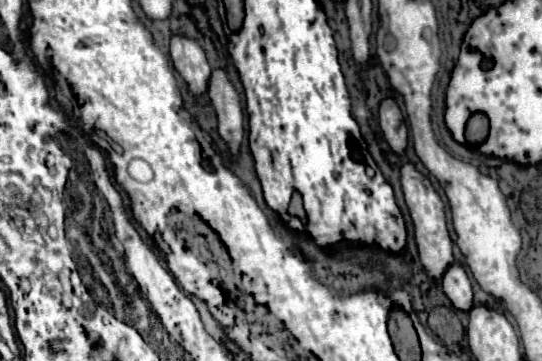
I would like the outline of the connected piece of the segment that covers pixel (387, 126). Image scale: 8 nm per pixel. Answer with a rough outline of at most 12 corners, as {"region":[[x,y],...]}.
{"region":[[393,99],[381,101],[379,125],[395,155],[405,155],[407,125]]}

